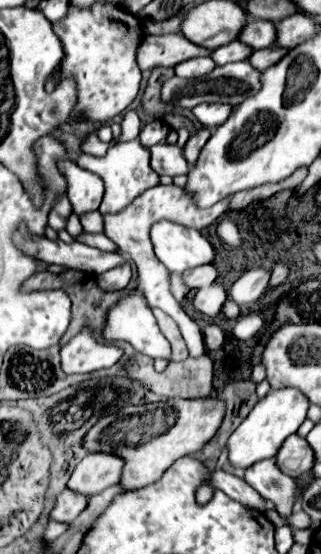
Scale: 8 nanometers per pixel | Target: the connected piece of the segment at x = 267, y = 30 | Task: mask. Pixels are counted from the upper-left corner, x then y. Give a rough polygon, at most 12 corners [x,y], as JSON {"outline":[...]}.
{"outline":[[250,17],[238,39],[254,49],[276,43],[276,25]]}

